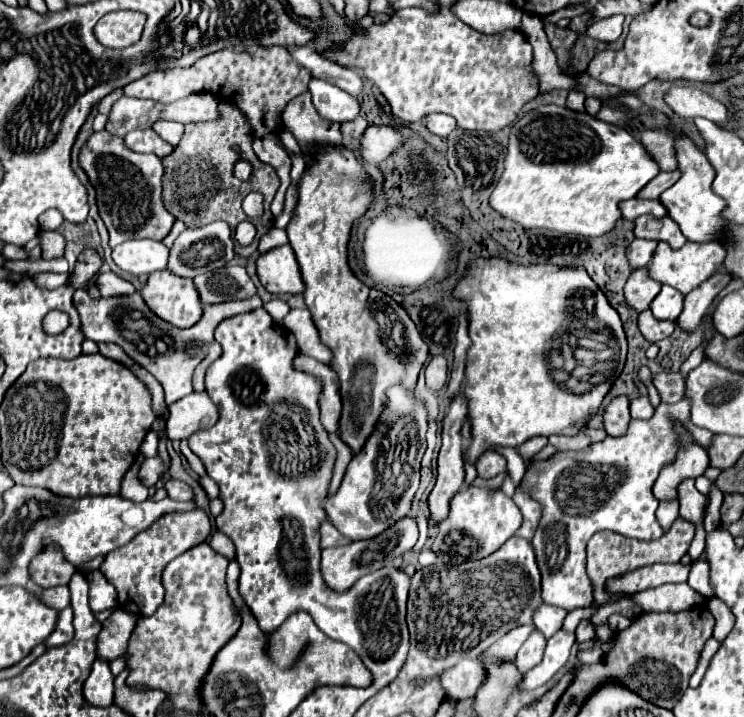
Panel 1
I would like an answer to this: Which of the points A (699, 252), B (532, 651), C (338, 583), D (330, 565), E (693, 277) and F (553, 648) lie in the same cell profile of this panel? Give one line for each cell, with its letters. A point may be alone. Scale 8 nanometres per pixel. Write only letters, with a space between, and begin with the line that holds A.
A E
B
C D
F

